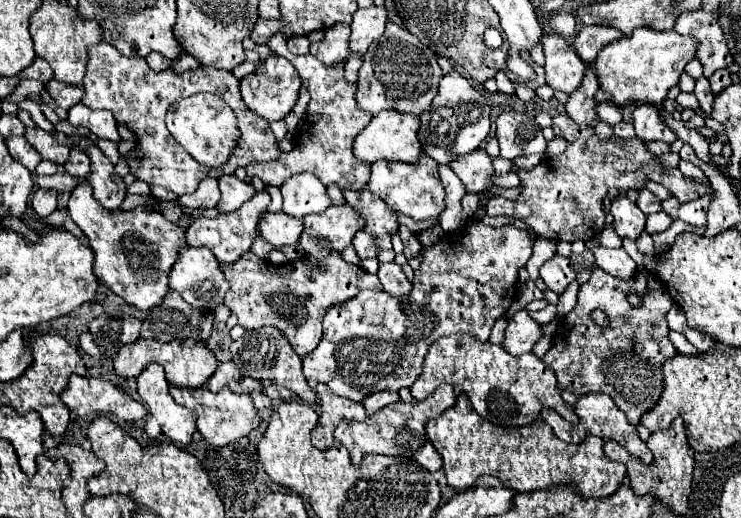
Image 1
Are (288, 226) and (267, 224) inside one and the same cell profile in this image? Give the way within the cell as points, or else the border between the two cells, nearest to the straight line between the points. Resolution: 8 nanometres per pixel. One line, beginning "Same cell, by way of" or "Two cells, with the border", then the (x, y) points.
Same cell, by way of (284, 231)

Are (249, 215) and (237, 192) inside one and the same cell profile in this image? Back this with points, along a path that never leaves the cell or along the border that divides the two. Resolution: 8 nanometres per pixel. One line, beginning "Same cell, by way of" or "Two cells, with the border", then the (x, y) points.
Two cells, with the border (220, 214), (229, 214), (237, 211), (241, 205), (255, 197), (256, 193)

